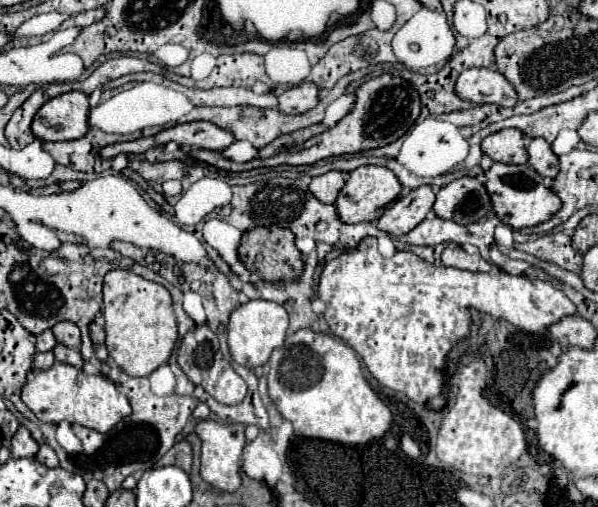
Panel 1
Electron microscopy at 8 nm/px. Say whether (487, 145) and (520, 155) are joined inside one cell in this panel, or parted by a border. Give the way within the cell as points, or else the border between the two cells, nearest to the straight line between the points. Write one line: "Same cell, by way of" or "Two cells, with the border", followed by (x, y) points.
Same cell, by way of (519, 152)

